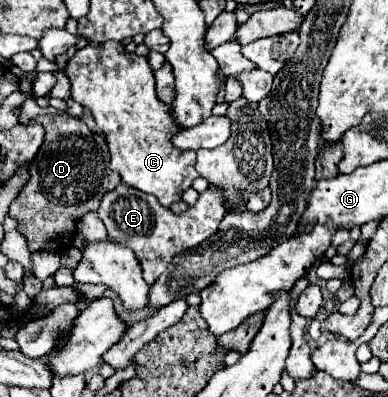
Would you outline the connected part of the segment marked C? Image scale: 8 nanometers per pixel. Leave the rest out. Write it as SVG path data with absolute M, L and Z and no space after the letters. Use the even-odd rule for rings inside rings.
M119 42L87 44L85 48L77 50L73 58L67 60L67 76L71 80L71 98L93 114L99 130L105 134L111 154L111 170L115 170L127 186L153 194L165 208L179 202L181 194L191 188L193 180L199 176L195 170L195 154L183 154L169 142L171 136L179 132L179 128L169 116L169 106L159 102L155 94L153 68L147 56L125 54Z

